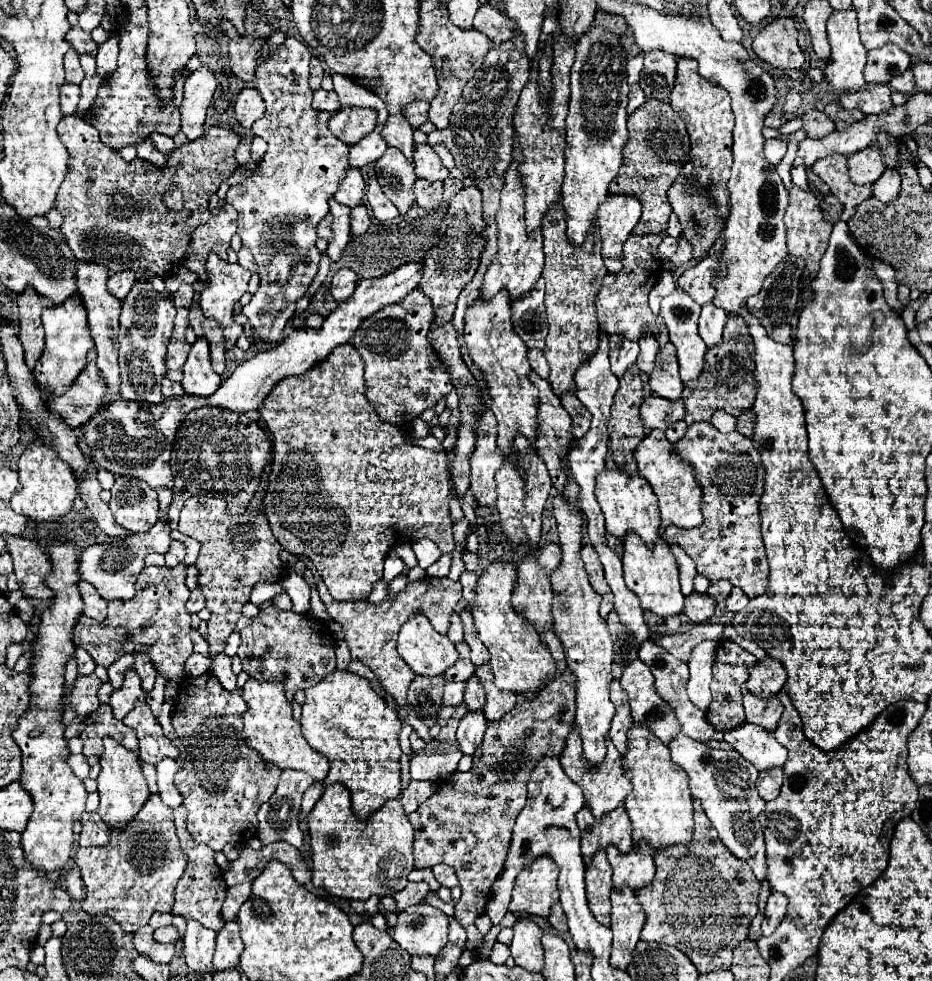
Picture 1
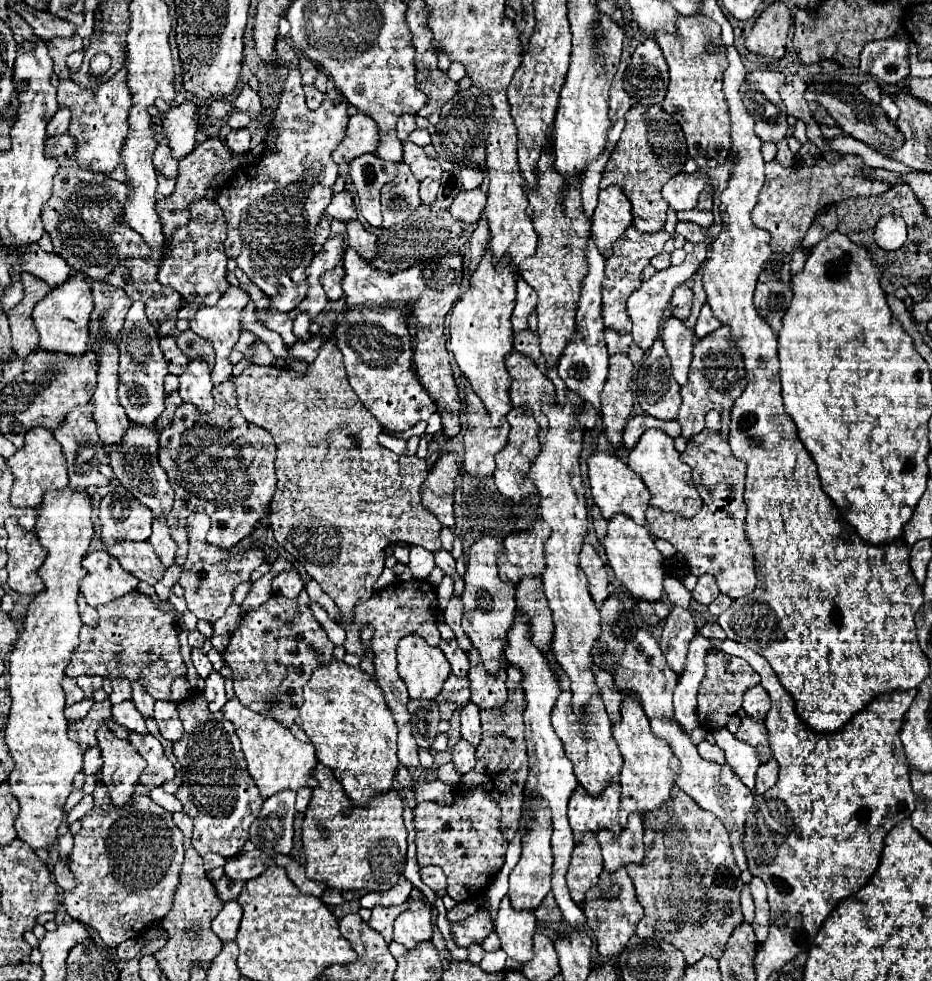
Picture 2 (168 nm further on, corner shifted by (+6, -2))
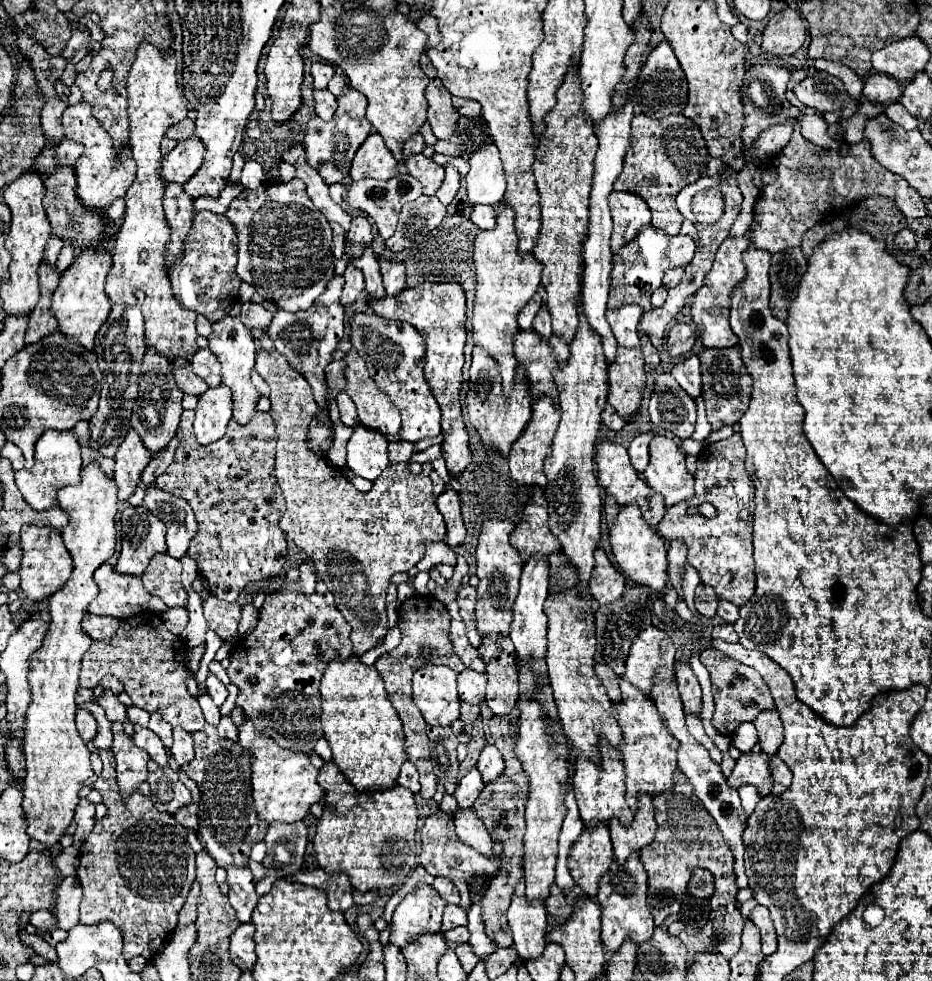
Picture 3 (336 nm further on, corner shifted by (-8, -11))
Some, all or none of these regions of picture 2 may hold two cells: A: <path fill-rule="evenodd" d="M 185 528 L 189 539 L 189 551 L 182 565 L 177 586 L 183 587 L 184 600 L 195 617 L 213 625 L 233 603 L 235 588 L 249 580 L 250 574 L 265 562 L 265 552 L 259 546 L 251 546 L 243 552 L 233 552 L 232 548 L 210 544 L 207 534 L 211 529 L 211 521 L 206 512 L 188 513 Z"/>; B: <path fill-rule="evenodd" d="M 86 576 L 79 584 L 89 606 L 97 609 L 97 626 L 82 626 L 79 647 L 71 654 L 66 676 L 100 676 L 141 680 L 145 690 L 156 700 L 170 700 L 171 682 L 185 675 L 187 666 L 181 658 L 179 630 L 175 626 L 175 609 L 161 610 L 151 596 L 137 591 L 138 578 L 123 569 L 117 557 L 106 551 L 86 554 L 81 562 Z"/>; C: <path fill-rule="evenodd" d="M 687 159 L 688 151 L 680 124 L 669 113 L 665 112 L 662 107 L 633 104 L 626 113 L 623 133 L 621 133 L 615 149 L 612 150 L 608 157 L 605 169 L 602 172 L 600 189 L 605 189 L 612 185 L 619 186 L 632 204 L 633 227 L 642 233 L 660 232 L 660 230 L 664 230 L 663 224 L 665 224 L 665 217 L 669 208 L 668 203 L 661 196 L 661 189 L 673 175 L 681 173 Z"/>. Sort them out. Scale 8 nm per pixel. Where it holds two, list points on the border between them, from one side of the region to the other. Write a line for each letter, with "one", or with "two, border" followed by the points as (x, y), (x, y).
A: one
B: two, border (135, 590), (130, 590), (120, 597), (99, 604), (96, 607)
C: one

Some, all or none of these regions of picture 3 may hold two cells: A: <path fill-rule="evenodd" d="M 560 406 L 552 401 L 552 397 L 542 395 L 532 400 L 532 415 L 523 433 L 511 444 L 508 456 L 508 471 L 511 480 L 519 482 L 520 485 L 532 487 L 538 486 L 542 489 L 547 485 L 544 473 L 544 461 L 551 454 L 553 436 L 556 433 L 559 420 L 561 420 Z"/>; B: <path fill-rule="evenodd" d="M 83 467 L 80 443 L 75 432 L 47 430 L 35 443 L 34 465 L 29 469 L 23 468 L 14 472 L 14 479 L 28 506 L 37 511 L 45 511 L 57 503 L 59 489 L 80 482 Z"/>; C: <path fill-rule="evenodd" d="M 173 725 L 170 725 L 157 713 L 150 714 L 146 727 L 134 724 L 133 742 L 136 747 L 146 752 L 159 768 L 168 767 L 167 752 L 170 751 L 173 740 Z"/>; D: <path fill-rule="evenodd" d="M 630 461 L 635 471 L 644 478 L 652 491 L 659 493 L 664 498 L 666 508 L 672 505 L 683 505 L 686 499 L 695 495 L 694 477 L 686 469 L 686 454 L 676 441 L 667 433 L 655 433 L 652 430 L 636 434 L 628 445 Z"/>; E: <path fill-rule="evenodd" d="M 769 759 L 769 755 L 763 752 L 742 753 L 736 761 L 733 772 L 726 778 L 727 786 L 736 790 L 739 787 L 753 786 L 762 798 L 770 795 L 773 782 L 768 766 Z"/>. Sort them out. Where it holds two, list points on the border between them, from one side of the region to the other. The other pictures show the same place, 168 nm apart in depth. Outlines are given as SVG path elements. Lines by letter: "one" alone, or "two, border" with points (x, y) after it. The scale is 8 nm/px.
A: one
B: one
C: two, border (147, 728), (158, 737), (168, 751)
D: two, border (656, 433), (648, 442), (649, 458), (642, 475)
E: one

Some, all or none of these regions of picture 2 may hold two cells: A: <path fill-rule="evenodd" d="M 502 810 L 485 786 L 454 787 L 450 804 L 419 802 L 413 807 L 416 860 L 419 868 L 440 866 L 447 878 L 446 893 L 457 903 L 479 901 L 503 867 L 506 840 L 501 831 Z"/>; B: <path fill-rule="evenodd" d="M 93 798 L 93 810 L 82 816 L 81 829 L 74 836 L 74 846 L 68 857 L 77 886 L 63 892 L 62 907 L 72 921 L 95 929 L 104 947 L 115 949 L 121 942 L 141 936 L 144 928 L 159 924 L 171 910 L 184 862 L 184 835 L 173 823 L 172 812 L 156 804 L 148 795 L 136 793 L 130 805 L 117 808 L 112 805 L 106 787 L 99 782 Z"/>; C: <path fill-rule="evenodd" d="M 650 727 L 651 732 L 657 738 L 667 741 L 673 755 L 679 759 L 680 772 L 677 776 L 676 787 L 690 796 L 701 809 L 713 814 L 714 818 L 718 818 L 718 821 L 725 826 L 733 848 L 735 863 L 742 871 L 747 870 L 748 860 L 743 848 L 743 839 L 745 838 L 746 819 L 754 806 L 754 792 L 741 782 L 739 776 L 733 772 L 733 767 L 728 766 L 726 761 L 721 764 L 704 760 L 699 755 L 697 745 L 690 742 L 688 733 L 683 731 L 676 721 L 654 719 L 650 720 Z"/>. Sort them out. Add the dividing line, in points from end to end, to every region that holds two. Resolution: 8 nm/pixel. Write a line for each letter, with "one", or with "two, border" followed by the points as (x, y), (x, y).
A: one
B: one
C: one

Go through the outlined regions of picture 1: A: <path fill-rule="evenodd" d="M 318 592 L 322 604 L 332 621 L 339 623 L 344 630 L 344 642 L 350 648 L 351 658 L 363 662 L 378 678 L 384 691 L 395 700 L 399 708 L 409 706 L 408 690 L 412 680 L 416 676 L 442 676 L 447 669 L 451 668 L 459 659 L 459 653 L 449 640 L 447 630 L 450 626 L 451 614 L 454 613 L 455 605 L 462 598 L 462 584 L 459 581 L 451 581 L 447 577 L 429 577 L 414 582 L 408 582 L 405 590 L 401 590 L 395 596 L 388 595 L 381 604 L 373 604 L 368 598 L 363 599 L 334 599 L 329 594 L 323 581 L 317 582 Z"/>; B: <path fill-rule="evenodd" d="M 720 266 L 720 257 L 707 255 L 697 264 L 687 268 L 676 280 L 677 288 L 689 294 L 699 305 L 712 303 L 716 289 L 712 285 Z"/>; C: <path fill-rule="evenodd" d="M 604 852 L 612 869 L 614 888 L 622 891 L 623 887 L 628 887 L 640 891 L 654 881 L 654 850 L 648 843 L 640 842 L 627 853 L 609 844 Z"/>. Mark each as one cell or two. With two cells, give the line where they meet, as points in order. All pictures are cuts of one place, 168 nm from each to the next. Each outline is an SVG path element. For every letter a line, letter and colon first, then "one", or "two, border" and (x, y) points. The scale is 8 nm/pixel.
A: two, border (445, 635), (439, 633), (421, 614), (412, 616), (399, 629), (396, 651), (416, 675)
B: one
C: one

